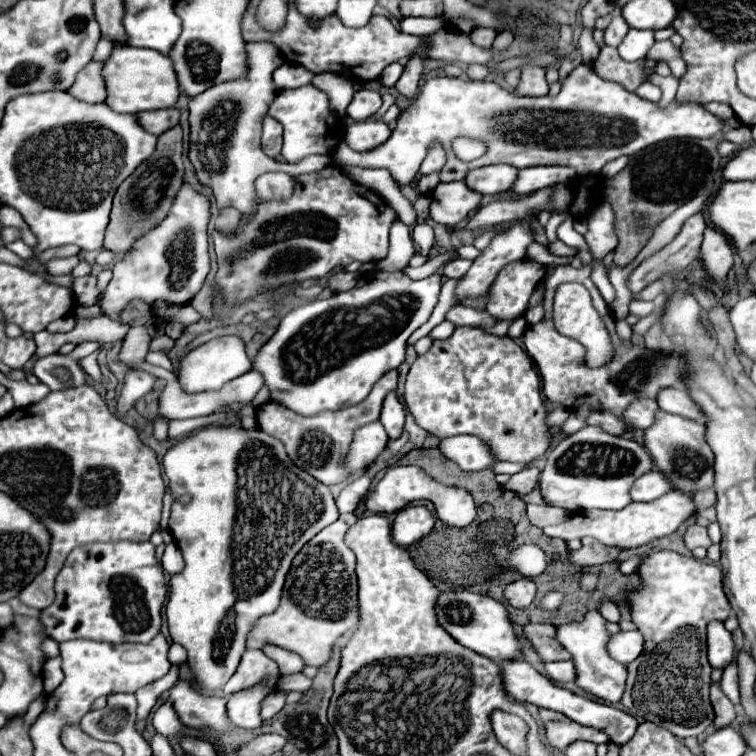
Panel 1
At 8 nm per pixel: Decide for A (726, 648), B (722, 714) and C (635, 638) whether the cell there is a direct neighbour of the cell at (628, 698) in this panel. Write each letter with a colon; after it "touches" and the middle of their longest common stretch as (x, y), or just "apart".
A: touches (705, 640)
B: touches (711, 705)
C: touches (641, 648)

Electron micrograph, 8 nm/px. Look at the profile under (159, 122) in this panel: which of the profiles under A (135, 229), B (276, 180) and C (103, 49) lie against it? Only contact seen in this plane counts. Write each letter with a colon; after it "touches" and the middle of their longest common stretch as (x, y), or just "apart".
A: touches (168, 128)
B: apart
C: apart

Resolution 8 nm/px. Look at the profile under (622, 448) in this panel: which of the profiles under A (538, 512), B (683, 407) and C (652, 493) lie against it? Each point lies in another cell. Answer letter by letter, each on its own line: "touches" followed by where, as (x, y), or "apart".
A: touches (557, 507)
B: apart
C: touches (633, 482)

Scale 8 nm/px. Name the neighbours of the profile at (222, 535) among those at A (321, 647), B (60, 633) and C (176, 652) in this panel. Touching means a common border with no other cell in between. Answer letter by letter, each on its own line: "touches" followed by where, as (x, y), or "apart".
A: touches (285, 578)
B: touches (167, 590)
C: touches (184, 648)

